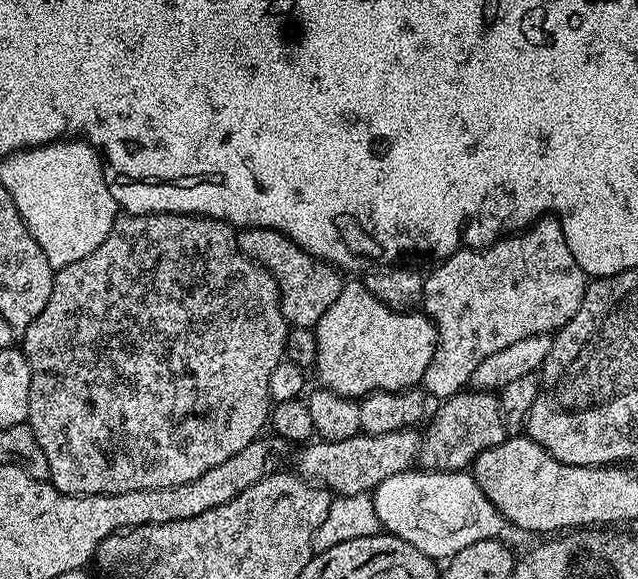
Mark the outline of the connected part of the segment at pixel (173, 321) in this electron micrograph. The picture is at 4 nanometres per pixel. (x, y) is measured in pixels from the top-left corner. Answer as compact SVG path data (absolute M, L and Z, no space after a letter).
M121 213L114 220L114 228L110 228L110 236L90 252L90 256L82 256L82 260L74 260L74 264L66 264L55 271L52 279L52 291L50 300L46 300L46 308L38 312L38 316L26 328L22 349L26 360L30 364L30 408L28 409L27 425L31 426L38 444L42 444L42 452L46 452L46 464L50 464L48 478L57 490L63 494L121 494L122 492L138 492L139 490L153 490L154 488L170 488L178 484L190 484L190 480L198 480L202 472L210 472L222 460L230 460L230 456L238 456L242 448L246 448L251 442L265 433L270 422L270 407L273 405L270 396L270 372L274 367L285 361L288 348L288 321L282 316L280 307L280 293L278 284L270 272L256 265L247 254L243 254L238 248L236 230L228 222L221 218L206 218L199 214L130 214Z

